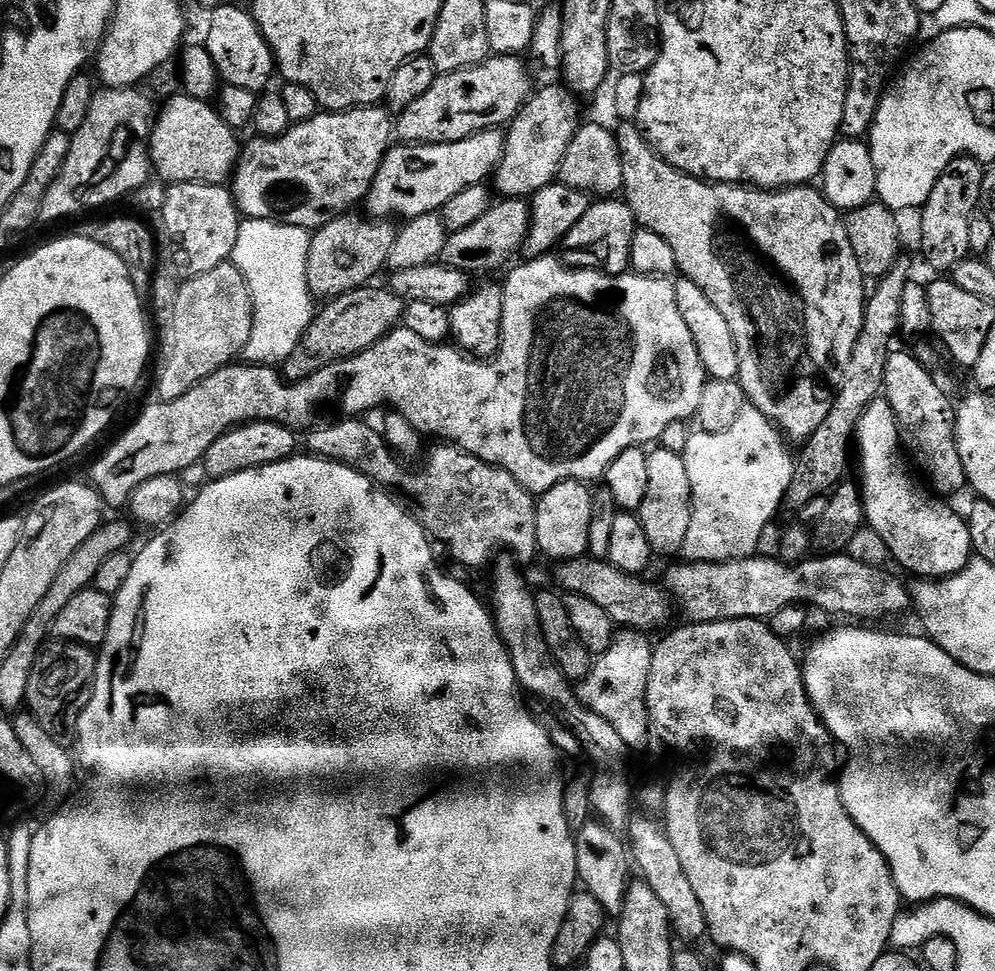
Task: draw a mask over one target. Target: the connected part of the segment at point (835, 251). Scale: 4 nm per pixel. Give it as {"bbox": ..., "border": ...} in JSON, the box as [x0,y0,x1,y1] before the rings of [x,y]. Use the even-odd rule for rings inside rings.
{"bbox":[615,122,866,442],"border":[[[624,122],[615,129],[618,150],[622,154],[622,178],[624,191],[622,198],[630,206],[637,225],[646,230],[654,230],[654,234],[662,234],[672,249],[679,275],[685,280],[702,286],[706,298],[722,310],[726,323],[734,334],[734,346],[738,346],[739,382],[744,388],[747,403],[753,408],[762,410],[766,418],[771,420],[789,441],[807,442],[822,426],[826,414],[830,414],[830,406],[834,406],[834,398],[842,386],[842,378],[846,374],[846,366],[850,366],[850,354],[854,354],[854,346],[858,342],[858,334],[864,325],[864,305],[866,303],[866,278],[862,274],[862,266],[858,266],[858,258],[854,258],[854,246],[850,246],[850,234],[846,234],[844,216],[835,208],[823,191],[816,186],[789,186],[779,190],[769,190],[759,186],[746,184],[721,184],[700,180],[697,176],[686,174],[670,162],[666,162],[656,153],[648,142],[647,136],[635,123]]]}

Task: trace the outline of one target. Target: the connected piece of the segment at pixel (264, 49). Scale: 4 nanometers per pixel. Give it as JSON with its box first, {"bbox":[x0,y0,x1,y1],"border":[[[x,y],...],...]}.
{"bbox":[206,2,277,94],"border":[[[221,2],[211,9],[210,15],[206,46],[210,50],[210,58],[214,58],[221,81],[230,86],[242,86],[257,94],[263,93],[271,85],[268,83],[272,80],[272,72],[274,76],[277,71],[276,59],[272,57],[270,46],[251,11],[247,7],[239,8],[236,4]]]}

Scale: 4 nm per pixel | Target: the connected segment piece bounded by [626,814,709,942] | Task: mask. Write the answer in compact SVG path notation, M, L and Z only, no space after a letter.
M629 815L626 844L630 849L630 860L638 871L639 879L646 881L650 890L658 894L662 906L666 906L666 914L672 923L675 939L680 942L696 942L709 935L706 914L702 910L702 902L698 902L698 894L694 894L694 886L690 886L690 878L686 878L686 870L682 870L682 862L674 850L674 842L670 842L668 833L659 819L651 820L648 816Z

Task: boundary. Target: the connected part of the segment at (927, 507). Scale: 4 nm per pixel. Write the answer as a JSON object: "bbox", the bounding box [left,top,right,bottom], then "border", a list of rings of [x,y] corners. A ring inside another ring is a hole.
{"bbox":[854,398,974,578],"border":[[[878,398],[870,402],[870,406],[866,406],[866,414],[862,414],[856,427],[854,448],[858,453],[858,460],[860,456],[858,487],[864,498],[864,519],[867,527],[882,534],[882,542],[886,542],[891,559],[897,560],[902,567],[909,568],[909,573],[917,577],[943,578],[956,575],[966,567],[974,556],[967,519],[961,513],[959,516],[948,505],[951,503],[945,502],[912,477],[912,472],[904,461],[905,453],[902,451],[902,437],[894,414],[894,406],[890,406],[888,400]]]}

